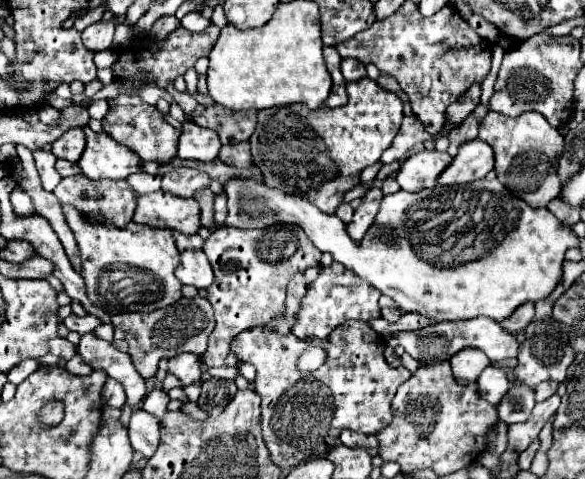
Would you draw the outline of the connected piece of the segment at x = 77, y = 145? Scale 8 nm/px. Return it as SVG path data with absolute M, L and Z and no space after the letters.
M76 127L76 129L66 131L62 137L58 137L52 143L52 153L58 159L66 159L70 163L76 163L76 159L80 159L82 151L84 151L84 143L86 143L86 137L84 137L82 129Z

